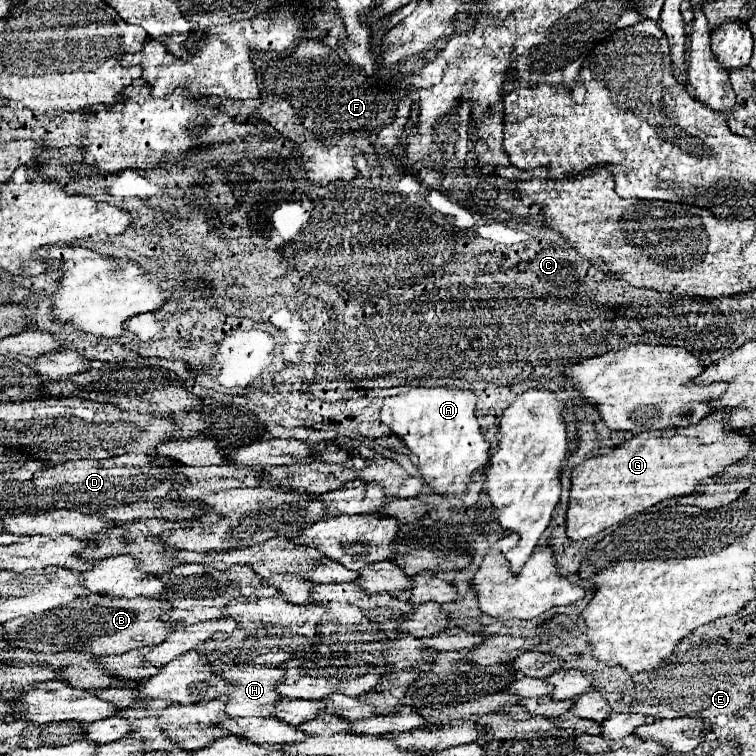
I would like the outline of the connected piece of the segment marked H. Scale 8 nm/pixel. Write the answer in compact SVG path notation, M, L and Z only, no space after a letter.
M211 666L211 672L221 676L229 690L225 692L225 714L227 716L271 716L273 706L281 700L281 696L275 692L275 686L283 680L285 670L281 668L265 668L265 666Z

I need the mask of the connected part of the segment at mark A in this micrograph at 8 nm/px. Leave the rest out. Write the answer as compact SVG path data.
M447 386L439 388L409 388L405 394L391 396L383 400L381 420L399 436L409 452L415 456L415 464L419 468L421 478L431 486L433 494L441 494L447 498L461 498L473 486L473 474L483 470L483 464L489 460L489 442L483 438L481 428L475 418L475 394L465 390L453 390Z

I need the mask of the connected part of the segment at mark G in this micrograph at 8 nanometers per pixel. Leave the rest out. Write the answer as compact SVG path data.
M715 412L707 414L699 424L689 424L685 428L671 428L663 432L641 432L631 440L615 446L609 454L593 456L583 464L575 466L571 472L571 494L567 508L567 536L571 540L585 540L597 532L621 522L625 516L643 512L663 500L673 496L689 496L699 488L699 480L713 478L727 466L739 462L753 450L753 442L737 432L721 428L721 416Z

